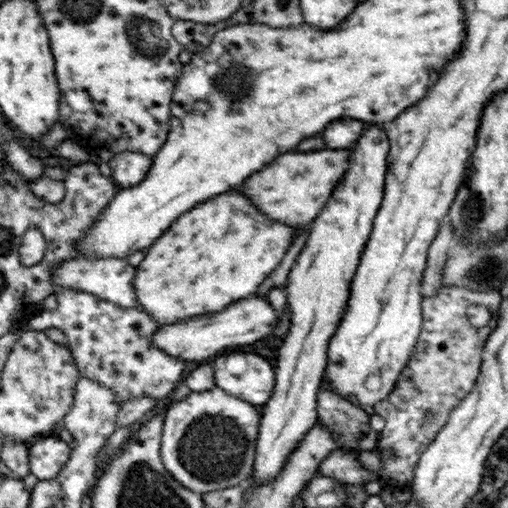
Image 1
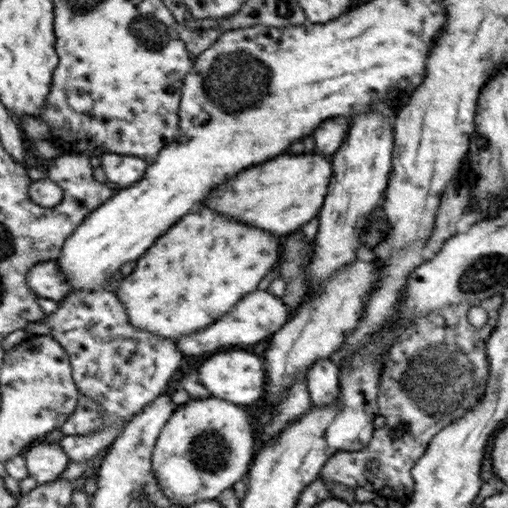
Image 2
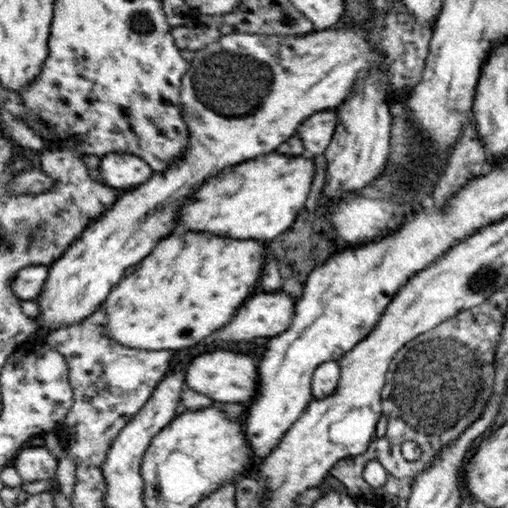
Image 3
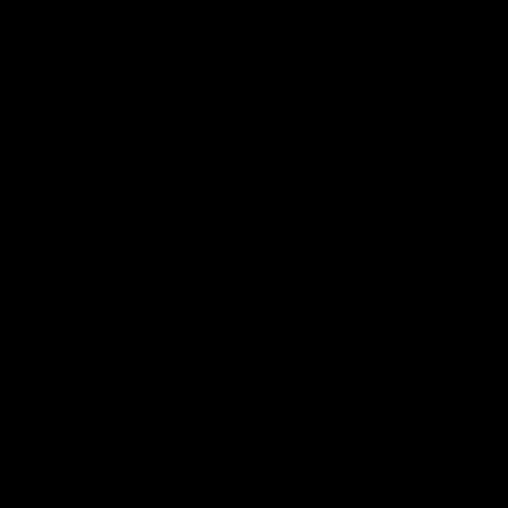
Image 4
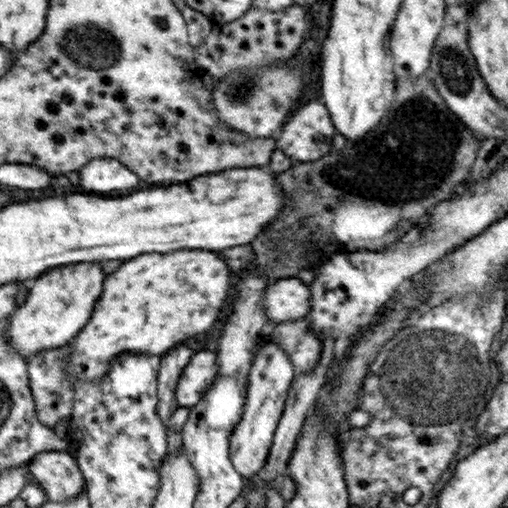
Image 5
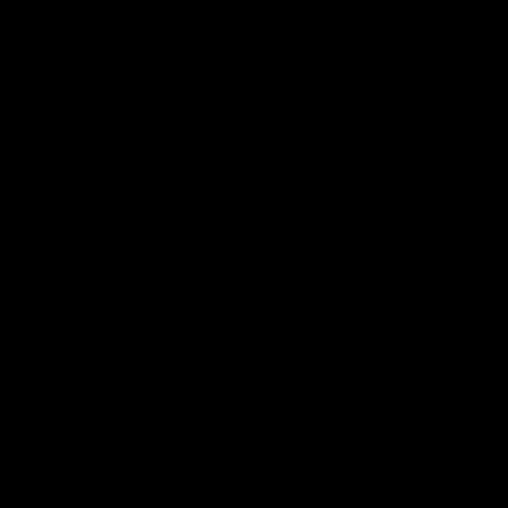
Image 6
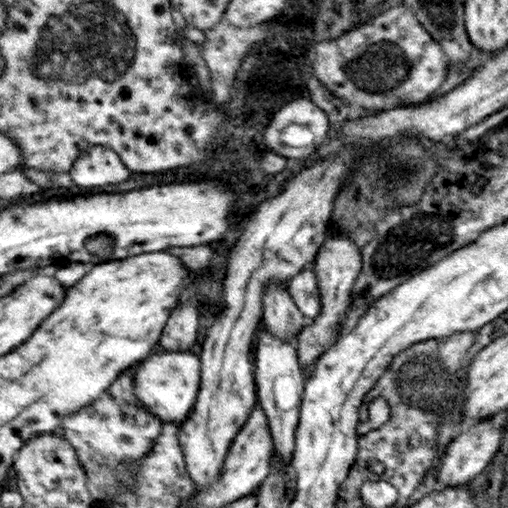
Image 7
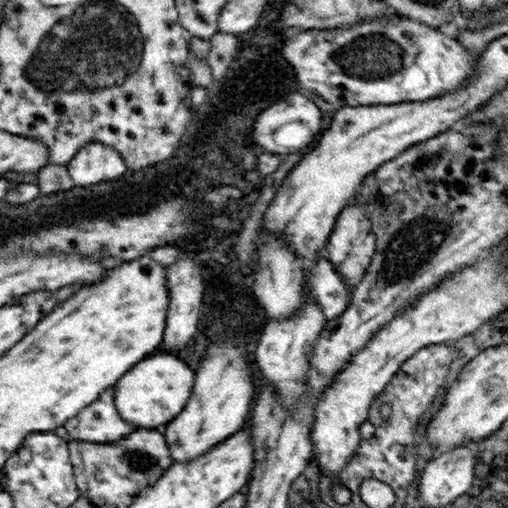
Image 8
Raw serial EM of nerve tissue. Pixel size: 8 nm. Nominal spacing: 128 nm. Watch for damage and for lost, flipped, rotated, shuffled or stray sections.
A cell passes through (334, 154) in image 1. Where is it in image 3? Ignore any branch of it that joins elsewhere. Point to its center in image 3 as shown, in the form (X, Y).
(263, 197)

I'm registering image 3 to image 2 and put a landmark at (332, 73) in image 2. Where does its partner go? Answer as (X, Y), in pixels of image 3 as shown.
(334, 77)

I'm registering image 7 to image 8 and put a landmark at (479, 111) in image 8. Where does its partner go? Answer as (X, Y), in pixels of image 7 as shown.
(475, 121)

